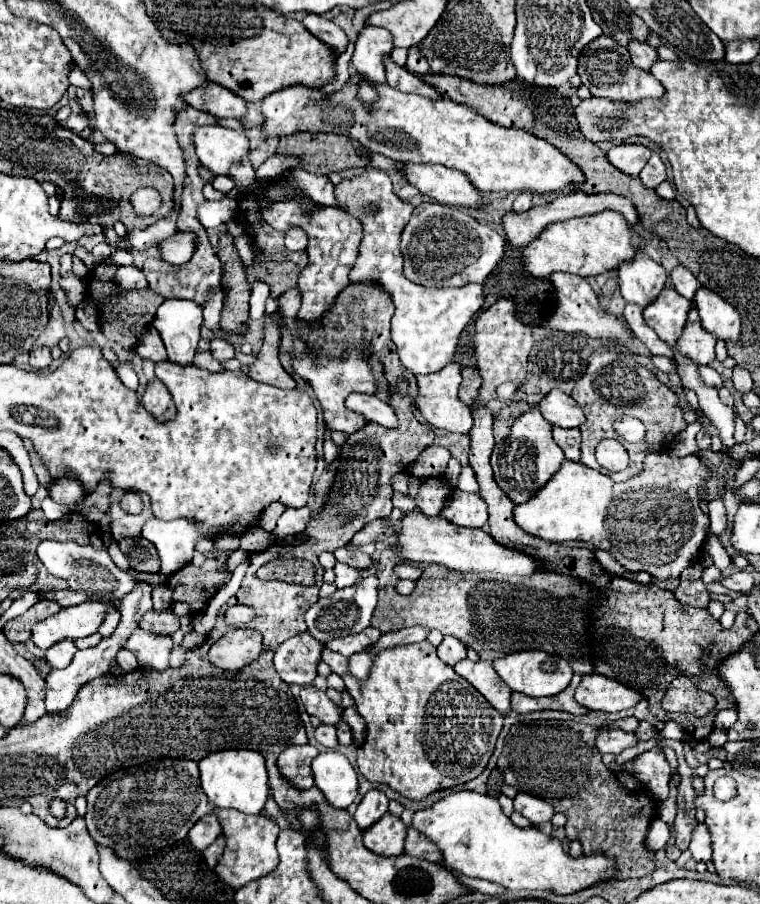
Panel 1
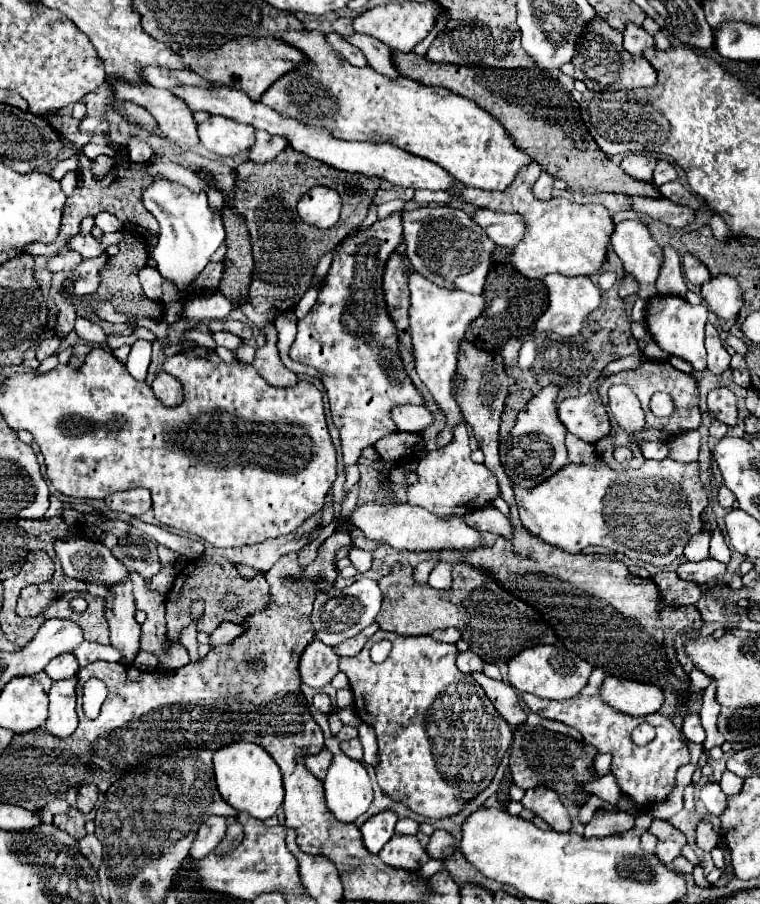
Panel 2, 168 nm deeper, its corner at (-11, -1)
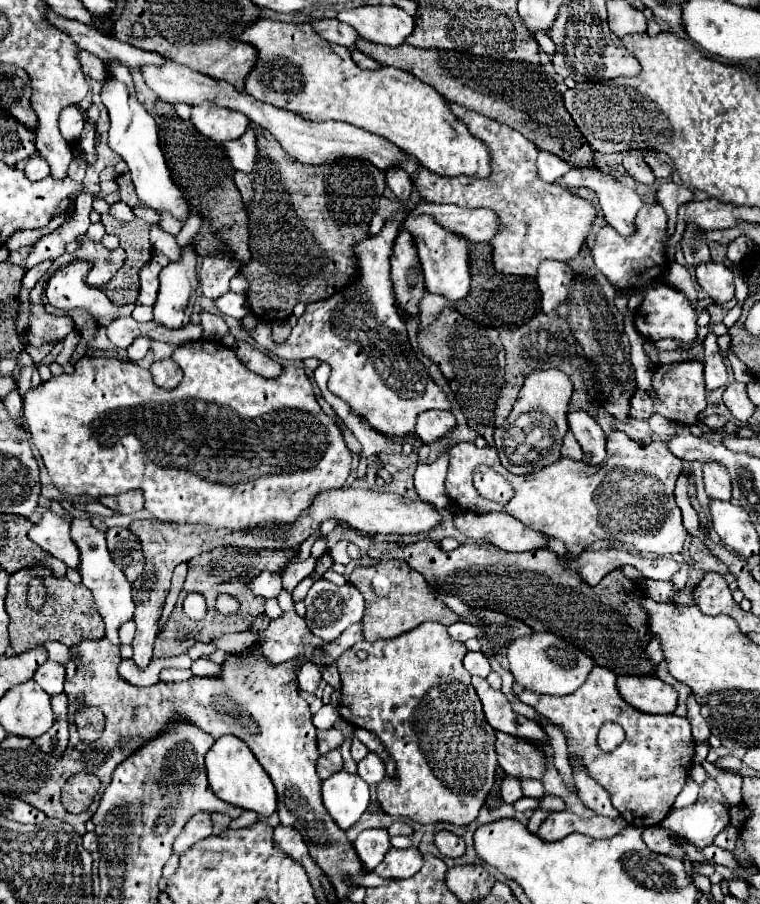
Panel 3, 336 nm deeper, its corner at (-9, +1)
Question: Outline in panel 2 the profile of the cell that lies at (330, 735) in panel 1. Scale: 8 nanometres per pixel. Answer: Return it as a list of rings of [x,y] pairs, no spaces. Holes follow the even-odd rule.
[[[358,739],[342,741],[342,743],[340,743],[340,749],[342,749],[348,757],[352,757],[352,759],[356,759],[356,761],[360,761],[360,759],[362,759],[362,745],[360,745],[360,741],[358,741]]]

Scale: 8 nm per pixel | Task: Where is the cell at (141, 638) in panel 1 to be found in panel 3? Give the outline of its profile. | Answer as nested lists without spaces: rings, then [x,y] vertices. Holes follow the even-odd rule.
[[[72,519],[70,525],[70,537],[74,539],[78,551],[80,551],[80,565],[78,565],[78,573],[82,575],[82,585],[90,589],[98,611],[106,623],[106,639],[114,645],[120,645],[118,639],[118,629],[132,619],[134,615],[134,601],[132,601],[132,587],[126,581],[124,573],[118,569],[118,565],[112,561],[108,549],[106,549],[106,535],[102,531],[98,531],[90,519]]]

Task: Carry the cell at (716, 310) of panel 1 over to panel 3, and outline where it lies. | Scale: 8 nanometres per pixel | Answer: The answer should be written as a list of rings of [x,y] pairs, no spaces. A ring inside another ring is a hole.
[[[698,263],[696,265],[696,279],[704,293],[712,297],[718,305],[724,305],[734,297],[734,283],[732,271],[724,263]]]

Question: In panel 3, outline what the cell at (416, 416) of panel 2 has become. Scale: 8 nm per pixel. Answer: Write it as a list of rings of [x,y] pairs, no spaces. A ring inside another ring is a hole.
[[[424,411],[418,415],[416,435],[424,443],[434,443],[456,429],[456,417],[450,411]]]

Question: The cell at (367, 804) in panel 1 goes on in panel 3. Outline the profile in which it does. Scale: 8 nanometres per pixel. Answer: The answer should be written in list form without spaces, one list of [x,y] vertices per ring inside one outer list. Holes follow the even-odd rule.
[[[366,829],[354,841],[356,855],[364,867],[364,871],[374,871],[378,863],[382,863],[386,851],[390,849],[390,837],[386,829]]]

